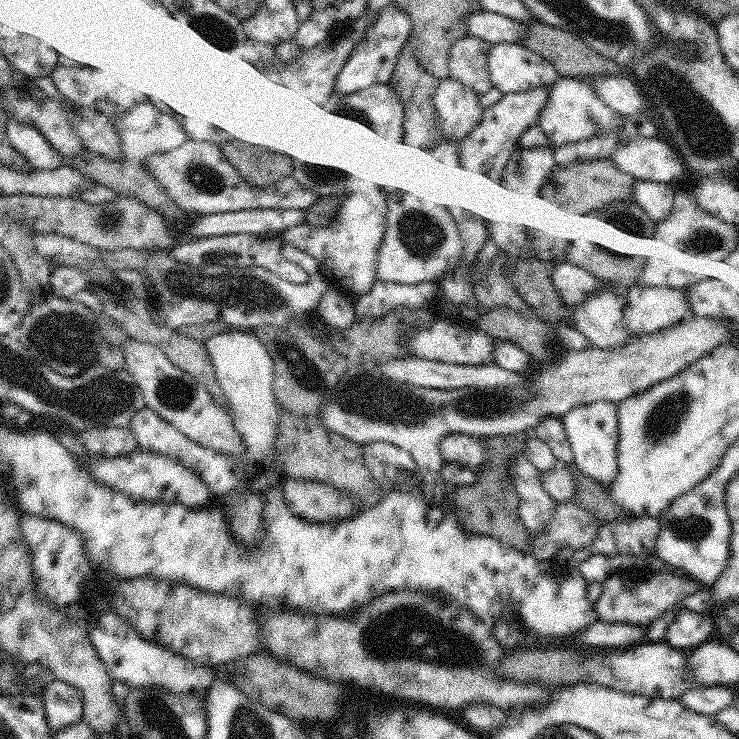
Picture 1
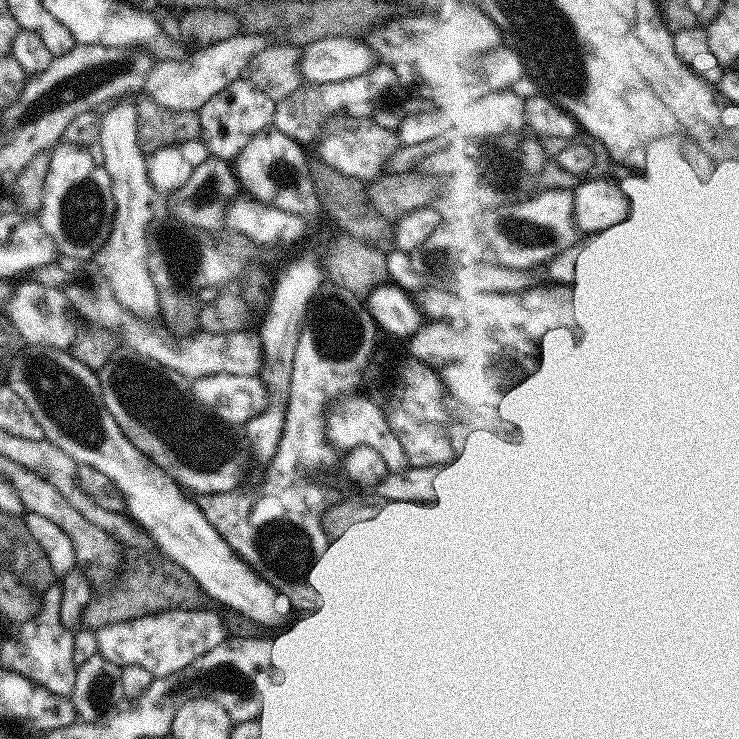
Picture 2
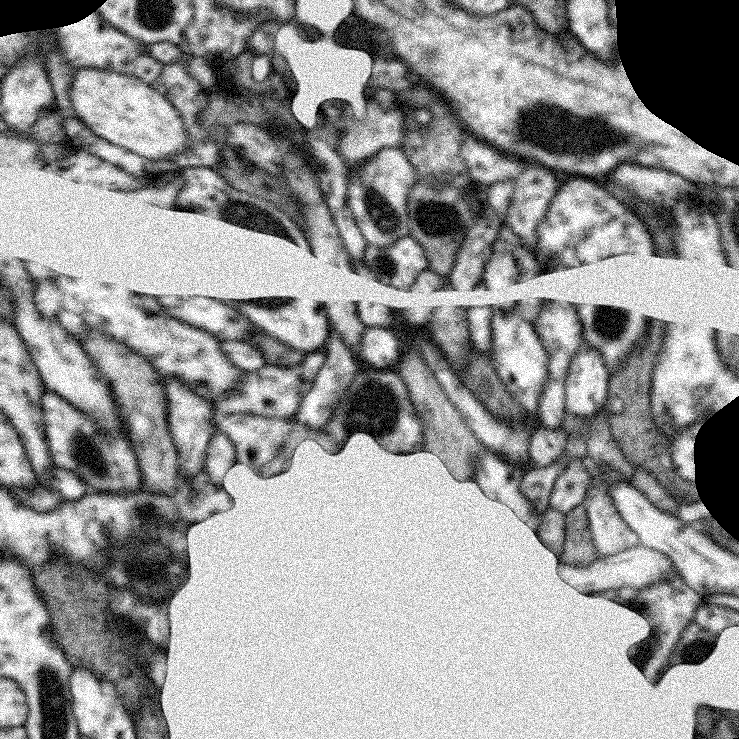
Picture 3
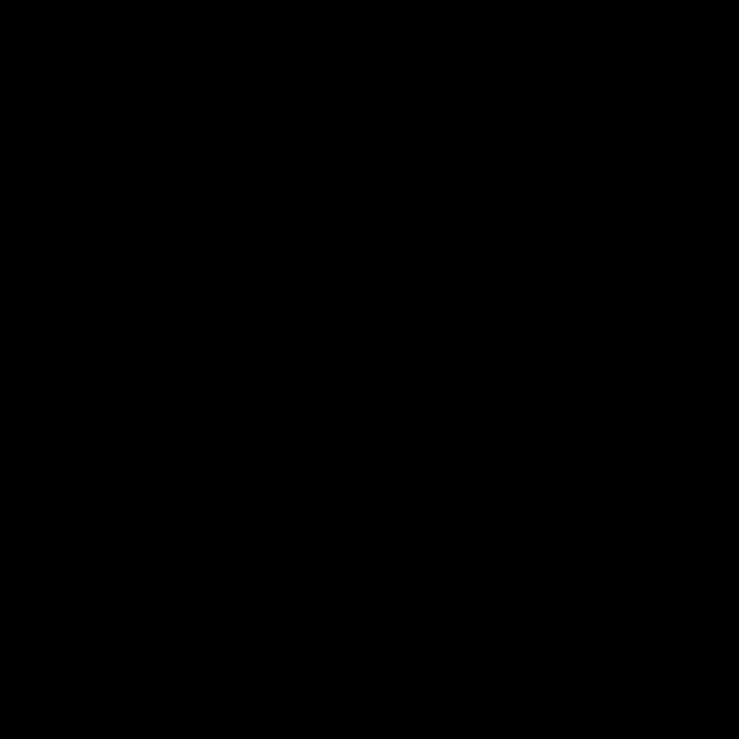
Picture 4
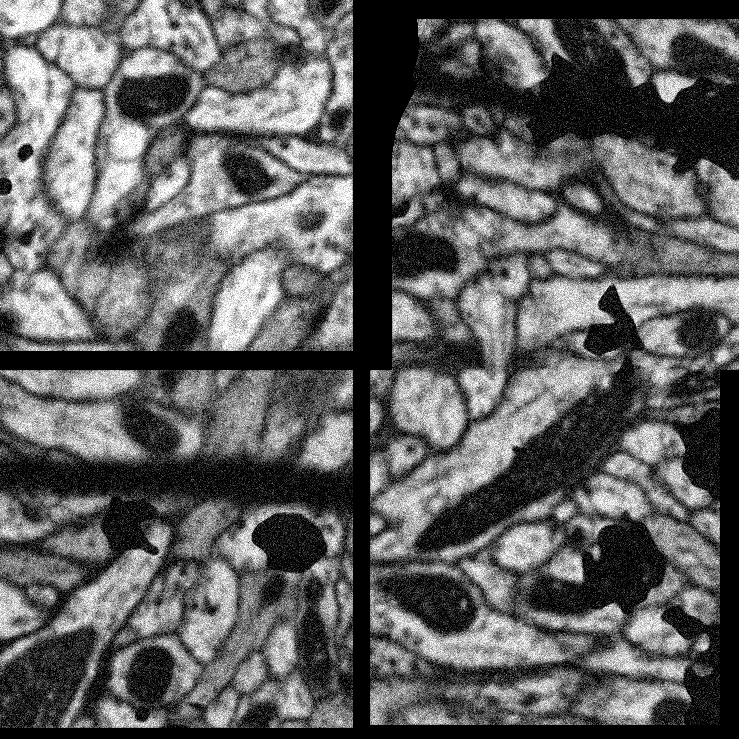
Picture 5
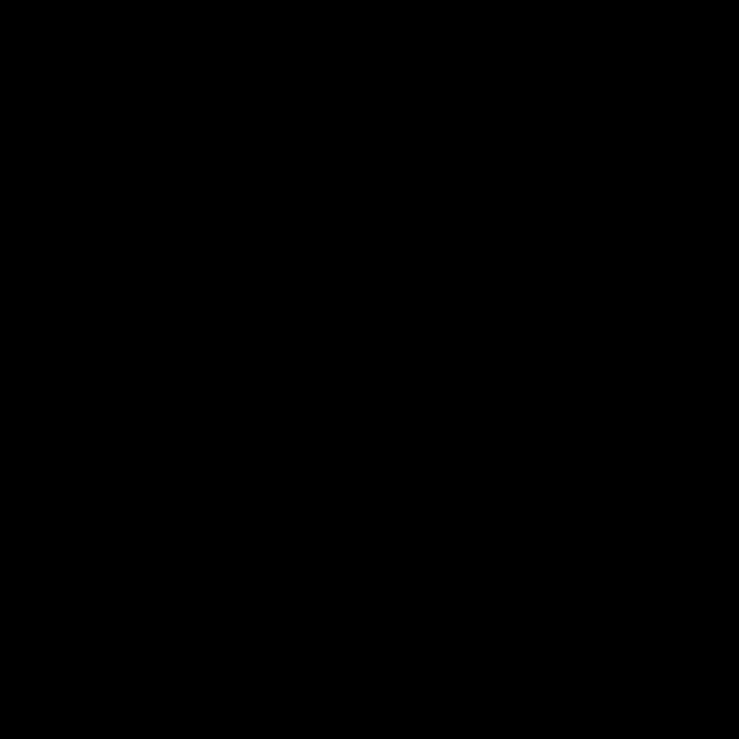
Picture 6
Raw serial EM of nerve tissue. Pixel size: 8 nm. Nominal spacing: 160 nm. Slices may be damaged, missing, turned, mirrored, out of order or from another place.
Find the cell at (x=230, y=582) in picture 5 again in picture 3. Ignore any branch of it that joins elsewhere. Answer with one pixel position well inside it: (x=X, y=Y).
(x=0, y=703)

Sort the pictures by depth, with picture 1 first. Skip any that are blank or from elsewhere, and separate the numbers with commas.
1, 5, 2, 3

